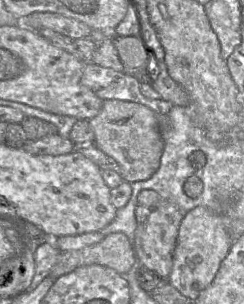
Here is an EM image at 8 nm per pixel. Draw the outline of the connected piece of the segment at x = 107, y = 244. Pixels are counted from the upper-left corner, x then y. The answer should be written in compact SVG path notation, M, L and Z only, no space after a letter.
M115 232L107 235L94 245L61 252L48 276L57 279L78 267L92 264L106 266L112 268L118 274L124 274L136 262L137 256L132 242L124 233Z

